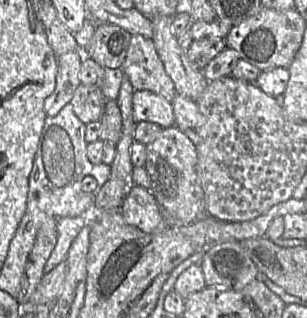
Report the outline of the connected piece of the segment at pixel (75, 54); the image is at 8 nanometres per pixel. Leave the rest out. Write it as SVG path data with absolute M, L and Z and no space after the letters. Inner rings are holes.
M81 50L67 52L57 57L56 85L44 101L47 116L54 117L71 102L77 87L81 84L79 73L84 59Z

